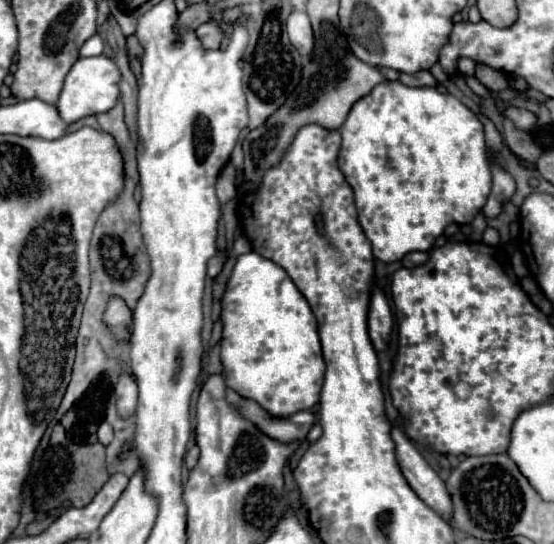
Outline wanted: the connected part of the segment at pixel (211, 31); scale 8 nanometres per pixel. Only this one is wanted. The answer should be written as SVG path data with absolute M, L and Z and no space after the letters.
M208 21L208 23L200 25L200 27L196 29L196 33L198 33L200 41L204 43L204 47L208 47L208 49L220 47L220 43L222 43L222 39L224 39L224 31L222 31L222 27L218 27L216 21Z

